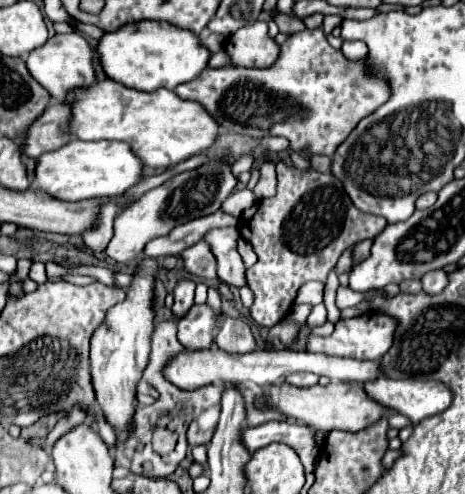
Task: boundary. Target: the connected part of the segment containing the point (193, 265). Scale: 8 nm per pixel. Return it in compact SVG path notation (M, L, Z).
M203 240L199 244L191 246L189 250L183 250L181 258L183 258L189 274L195 274L199 278L209 278L209 280L217 278L215 256L211 256L211 250Z

